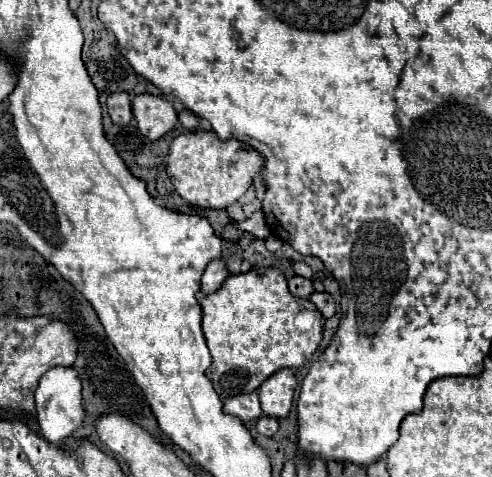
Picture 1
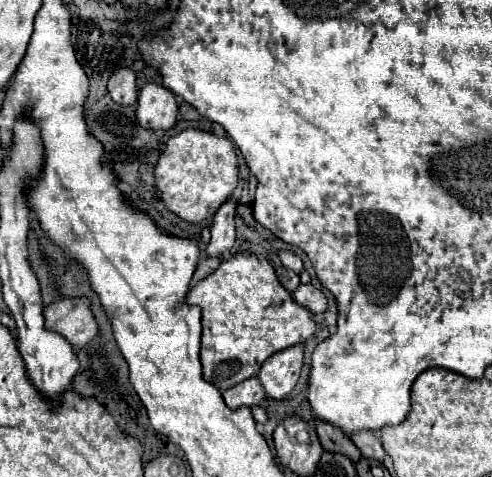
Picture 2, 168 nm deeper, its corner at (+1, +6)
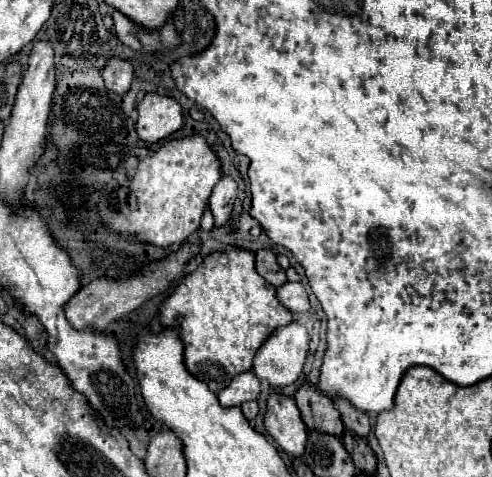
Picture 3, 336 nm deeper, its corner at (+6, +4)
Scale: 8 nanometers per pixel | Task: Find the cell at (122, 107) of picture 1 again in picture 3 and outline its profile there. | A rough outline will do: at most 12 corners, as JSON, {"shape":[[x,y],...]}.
{"shape":[[118,56],[102,70],[108,90],[126,94],[134,78],[132,64]]}

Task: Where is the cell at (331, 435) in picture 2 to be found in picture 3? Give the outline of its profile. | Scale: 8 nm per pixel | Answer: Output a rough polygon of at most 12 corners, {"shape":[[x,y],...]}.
{"shape":[[314,384],[294,400],[310,430],[342,436],[344,424],[330,396]]}

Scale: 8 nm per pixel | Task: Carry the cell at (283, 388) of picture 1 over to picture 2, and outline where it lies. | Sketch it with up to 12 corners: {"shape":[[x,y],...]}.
{"shape":[[303,346],[265,360],[259,380],[265,396],[283,400],[295,388]]}

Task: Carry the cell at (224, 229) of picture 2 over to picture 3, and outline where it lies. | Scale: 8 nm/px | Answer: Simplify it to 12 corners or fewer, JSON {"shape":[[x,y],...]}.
{"shape":[[222,176],[210,196],[216,226],[228,222],[238,186]]}

